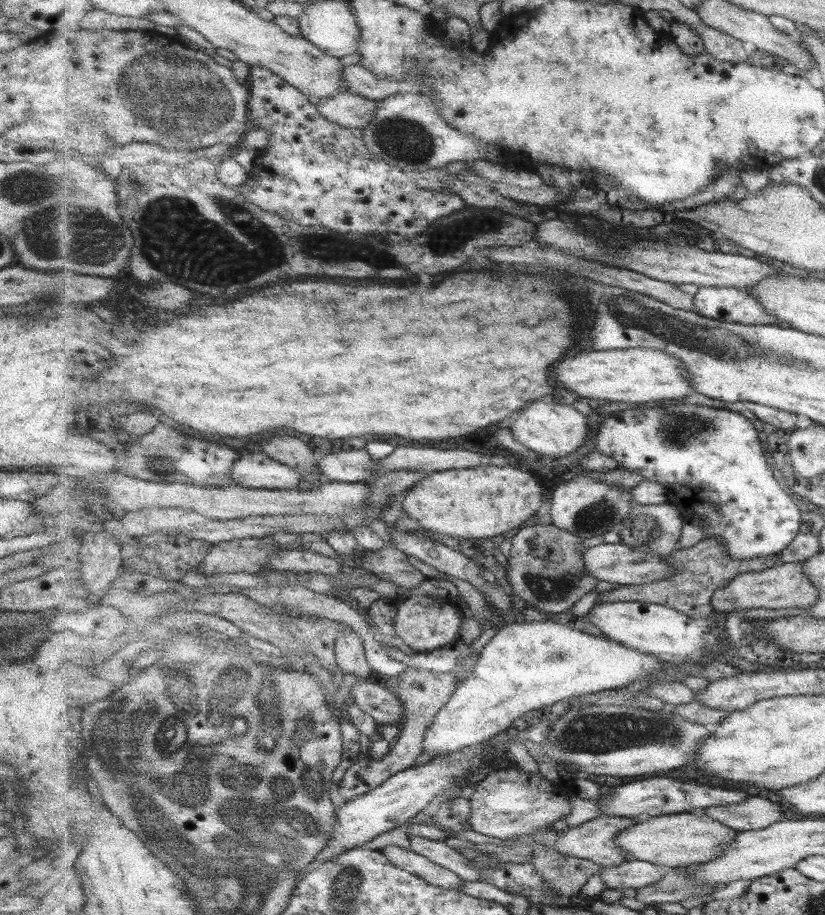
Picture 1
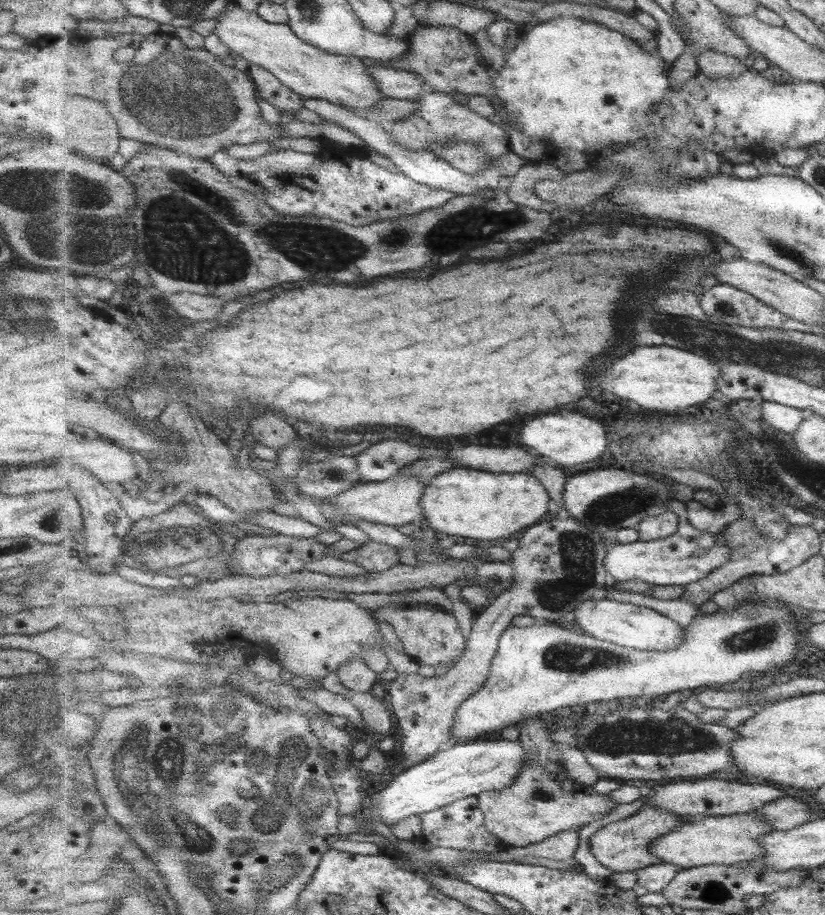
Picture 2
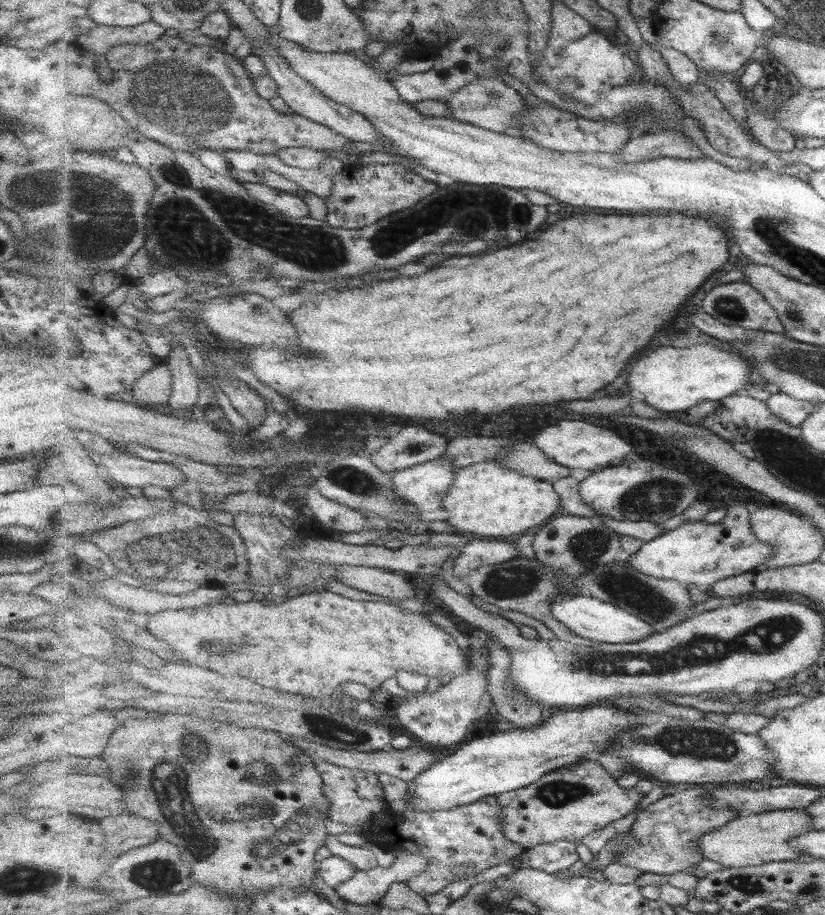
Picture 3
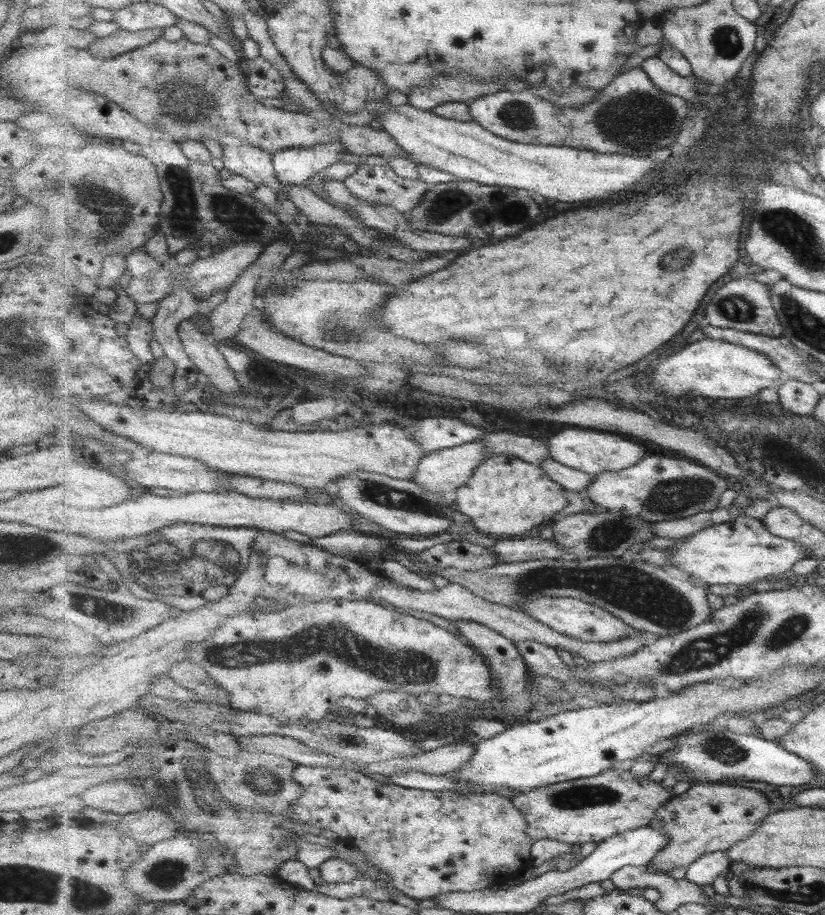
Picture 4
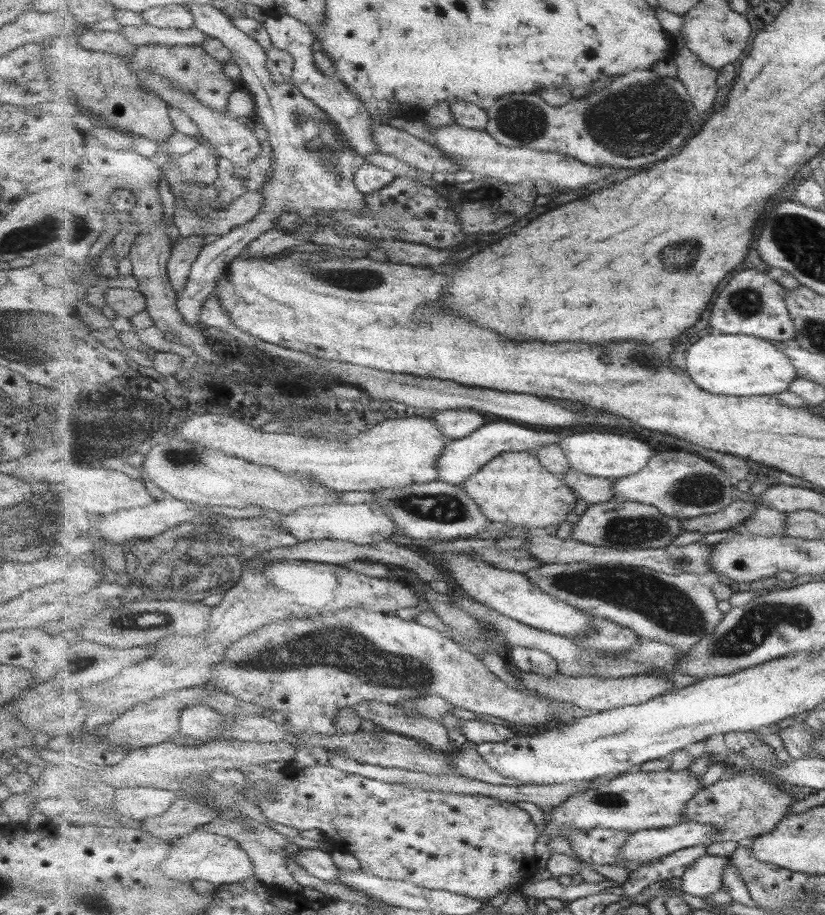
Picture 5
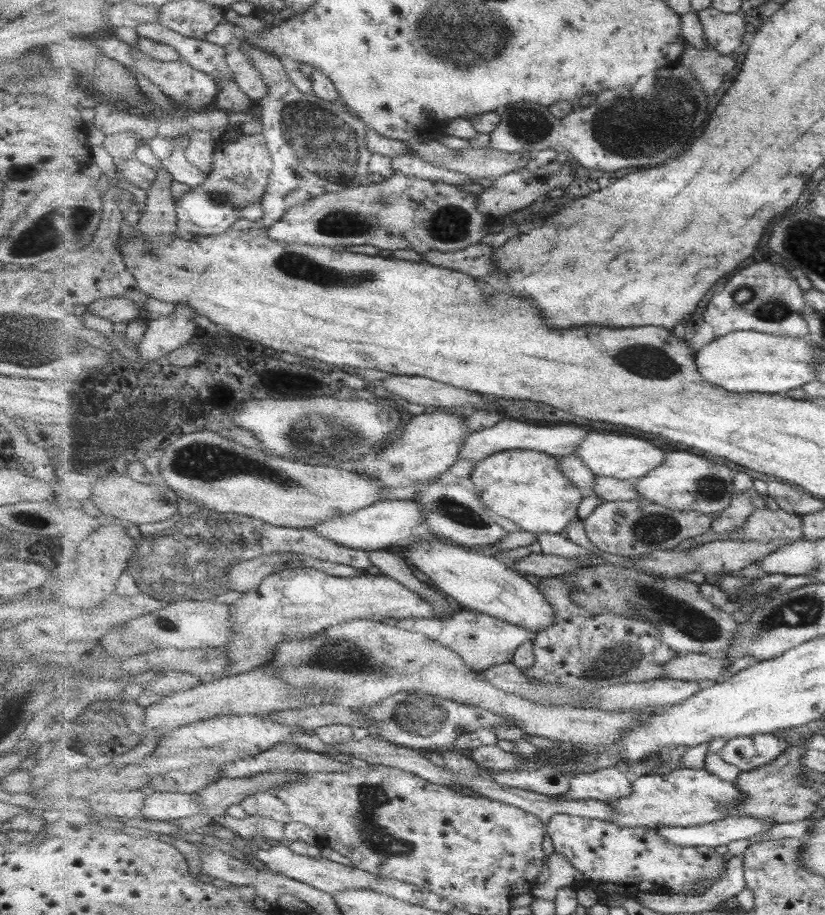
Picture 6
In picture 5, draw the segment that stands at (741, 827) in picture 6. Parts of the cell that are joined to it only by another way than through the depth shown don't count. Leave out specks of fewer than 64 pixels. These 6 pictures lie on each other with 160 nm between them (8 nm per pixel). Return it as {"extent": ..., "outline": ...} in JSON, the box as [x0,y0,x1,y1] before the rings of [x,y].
{"extent":[620,822,718,863],"outline":[[[683,822],[665,828],[640,830],[630,833],[620,857],[628,861],[647,863],[683,848],[709,846],[713,844],[716,834],[718,830],[713,825],[699,822]]]}

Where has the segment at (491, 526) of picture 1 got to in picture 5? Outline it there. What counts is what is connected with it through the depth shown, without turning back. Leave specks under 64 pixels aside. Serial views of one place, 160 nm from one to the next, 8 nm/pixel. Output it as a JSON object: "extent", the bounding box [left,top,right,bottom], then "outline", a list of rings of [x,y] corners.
{"extent":[462,451,577,528],"outline":[[[527,451],[503,452],[490,460],[477,474],[462,485],[491,522],[515,528],[547,528],[567,520],[567,514],[577,506],[576,492],[560,476],[553,474]]]}

